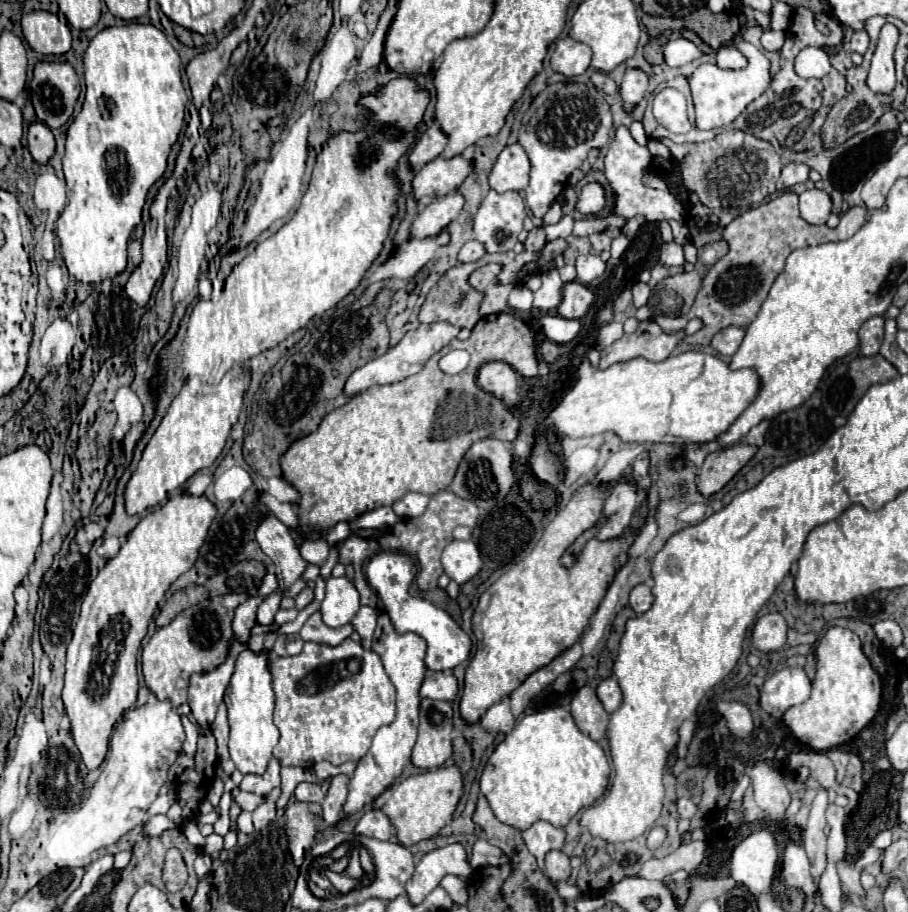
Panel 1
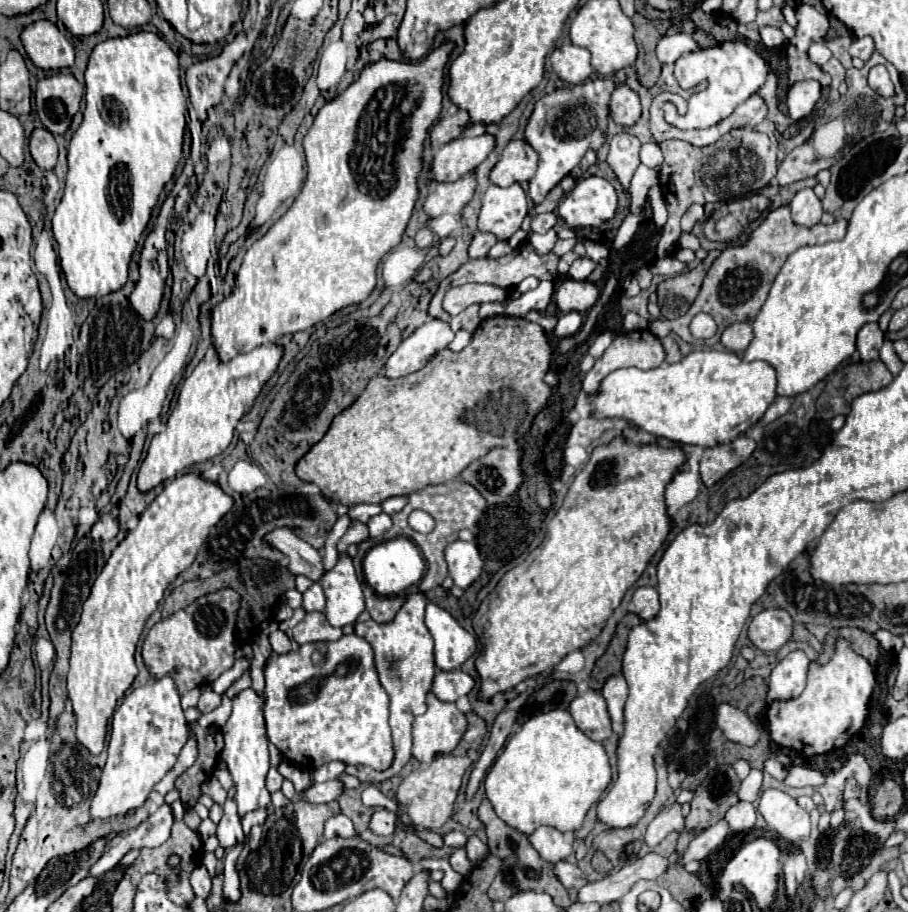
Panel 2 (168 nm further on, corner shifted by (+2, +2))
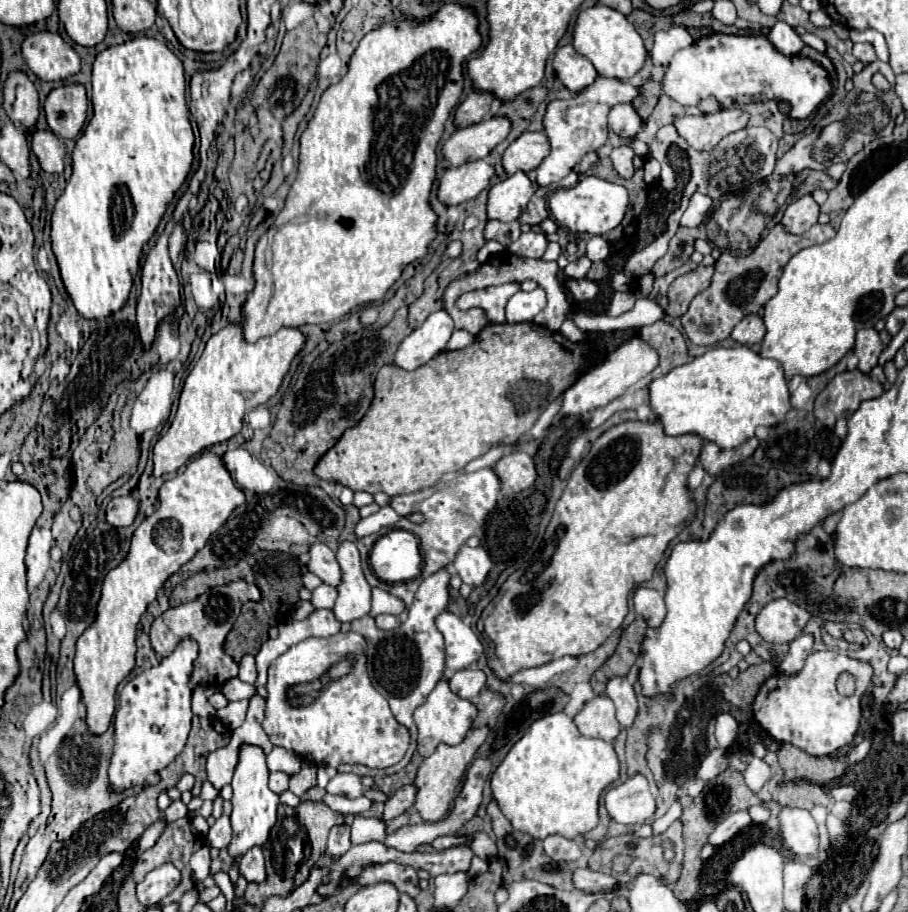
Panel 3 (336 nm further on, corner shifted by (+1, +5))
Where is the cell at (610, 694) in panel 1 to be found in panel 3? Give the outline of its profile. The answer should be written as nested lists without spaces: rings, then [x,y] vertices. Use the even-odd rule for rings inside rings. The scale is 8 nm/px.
[[[613,677],[613,679],[607,683],[607,697],[615,703],[617,721],[619,721],[623,727],[631,727],[633,721],[635,721],[635,717],[637,717],[639,705],[637,705],[635,689],[633,689],[633,685],[629,683],[629,679],[627,679],[627,677]]]

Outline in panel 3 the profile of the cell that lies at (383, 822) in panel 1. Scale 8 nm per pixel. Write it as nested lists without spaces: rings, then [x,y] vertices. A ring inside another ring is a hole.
[[[403,785],[399,791],[395,791],[395,793],[385,801],[383,821],[391,821],[391,819],[399,817],[403,811],[411,809],[413,803],[415,803],[415,795],[417,795],[417,787],[415,787],[415,785]]]

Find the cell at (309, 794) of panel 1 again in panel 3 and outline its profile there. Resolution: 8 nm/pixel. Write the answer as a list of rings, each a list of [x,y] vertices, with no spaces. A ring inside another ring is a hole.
[[[337,773],[327,785],[327,793],[343,795],[343,797],[349,797],[349,799],[361,797],[363,795],[361,777],[355,775],[355,773]]]

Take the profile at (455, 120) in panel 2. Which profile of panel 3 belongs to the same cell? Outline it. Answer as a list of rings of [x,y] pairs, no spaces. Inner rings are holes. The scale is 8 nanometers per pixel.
[[[479,91],[469,93],[467,99],[455,111],[455,123],[457,123],[457,127],[479,123],[489,113],[493,99],[495,99],[493,93],[479,93]]]

